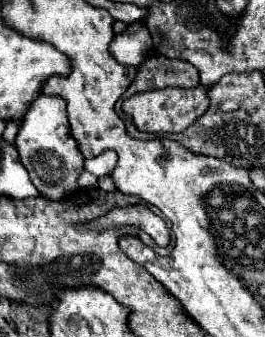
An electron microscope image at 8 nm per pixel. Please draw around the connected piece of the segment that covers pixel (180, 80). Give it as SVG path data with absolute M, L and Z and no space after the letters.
M152 55L148 57L134 79L134 85L120 97L116 103L116 113L122 113L122 101L136 95L144 93L150 89L166 89L166 87L178 87L178 89L190 89L198 85L198 71L180 59L168 59L164 55Z

